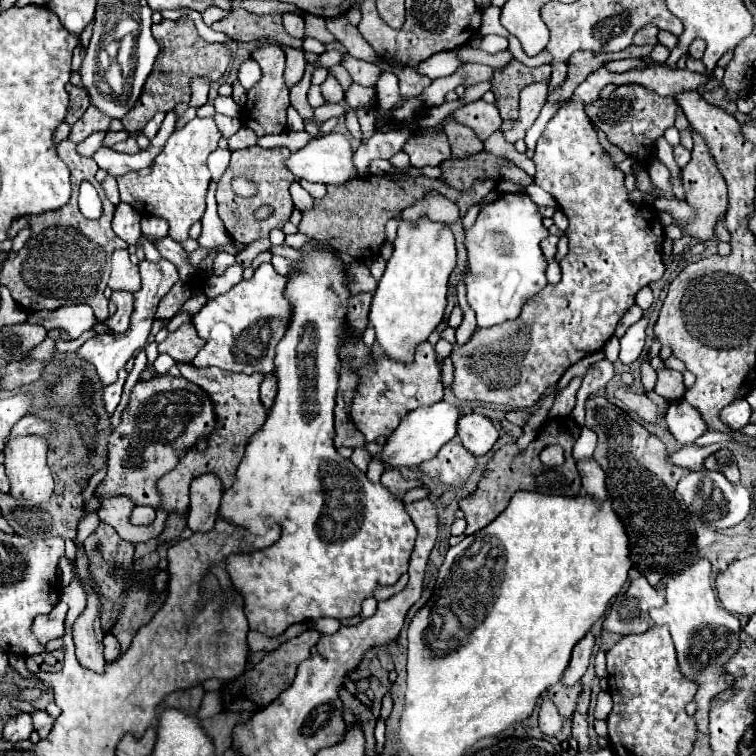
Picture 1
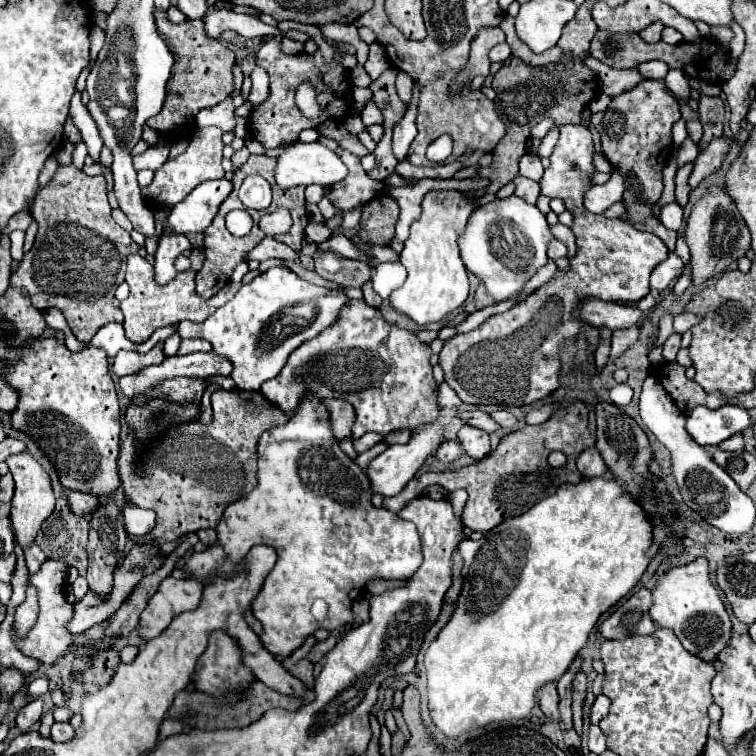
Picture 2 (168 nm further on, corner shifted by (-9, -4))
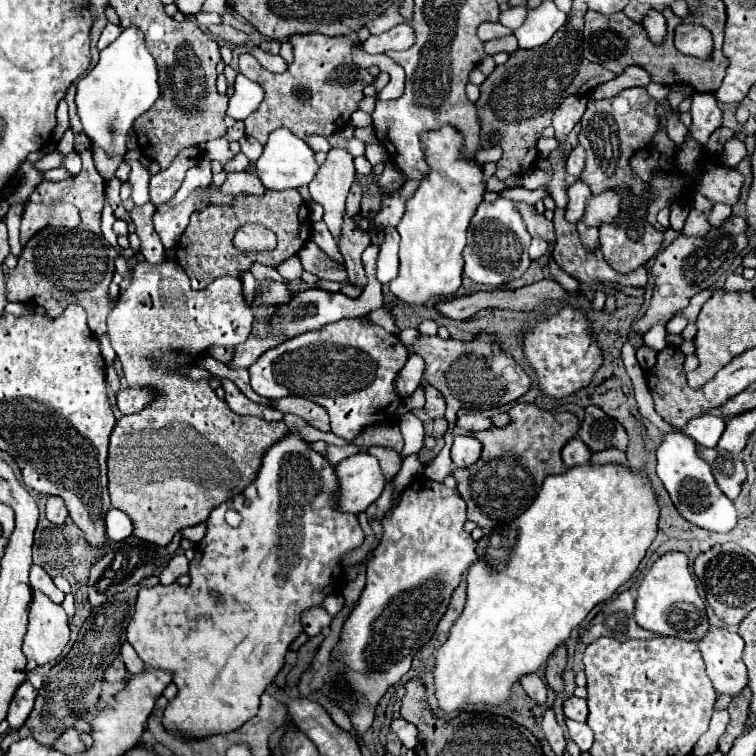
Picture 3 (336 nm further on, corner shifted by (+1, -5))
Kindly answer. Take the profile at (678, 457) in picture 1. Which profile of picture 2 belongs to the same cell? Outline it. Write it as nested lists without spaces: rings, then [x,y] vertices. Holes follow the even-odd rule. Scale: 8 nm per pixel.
[[[738,433],[738,435],[734,435],[734,437],[726,439],[726,441],[722,441],[722,443],[718,445],[718,449],[722,449],[722,451],[738,451],[738,449],[744,449],[742,435]]]

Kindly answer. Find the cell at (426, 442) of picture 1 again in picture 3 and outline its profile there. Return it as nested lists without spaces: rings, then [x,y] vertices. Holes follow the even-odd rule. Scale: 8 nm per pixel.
[[[358,452],[342,460],[336,468],[336,478],[340,482],[334,506],[344,512],[364,512],[384,490],[384,476],[378,460],[368,452]]]

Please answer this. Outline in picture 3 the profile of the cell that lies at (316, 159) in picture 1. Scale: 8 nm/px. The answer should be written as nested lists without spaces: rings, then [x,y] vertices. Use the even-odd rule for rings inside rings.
[[[276,128],[270,134],[262,156],[256,160],[256,174],[268,190],[286,190],[286,188],[298,188],[310,184],[318,168],[320,166],[314,160],[314,152],[306,146],[304,140],[300,140],[286,128]]]

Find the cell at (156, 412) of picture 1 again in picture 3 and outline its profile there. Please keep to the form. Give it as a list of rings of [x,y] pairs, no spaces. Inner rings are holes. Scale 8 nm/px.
[[[48,496],[48,502],[46,502],[46,518],[52,522],[52,524],[64,524],[64,520],[68,518],[68,510],[64,506],[64,500],[60,500],[58,496]]]

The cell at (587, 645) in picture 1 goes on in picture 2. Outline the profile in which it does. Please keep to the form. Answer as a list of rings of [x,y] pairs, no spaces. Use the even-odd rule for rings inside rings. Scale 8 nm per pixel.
[[[578,655],[576,661],[570,665],[570,669],[560,677],[558,681],[558,693],[560,693],[560,715],[562,715],[562,723],[564,729],[572,727],[572,681],[576,677],[576,673],[582,669],[582,657]]]

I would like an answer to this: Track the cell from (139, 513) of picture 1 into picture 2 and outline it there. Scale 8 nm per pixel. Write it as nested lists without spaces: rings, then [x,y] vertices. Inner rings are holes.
[[[126,505],[124,507],[124,523],[126,523],[126,531],[130,535],[136,535],[136,537],[146,535],[154,529],[154,511]]]

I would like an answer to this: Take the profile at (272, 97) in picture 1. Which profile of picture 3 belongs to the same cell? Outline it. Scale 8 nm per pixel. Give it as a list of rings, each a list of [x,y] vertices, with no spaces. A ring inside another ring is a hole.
[[[318,32],[294,34],[290,44],[294,48],[294,62],[284,74],[264,70],[250,54],[240,56],[240,72],[264,88],[260,108],[244,120],[246,134],[254,136],[260,144],[266,144],[268,134],[280,126],[302,140],[308,136],[332,136],[350,122],[352,112],[358,110],[360,100],[364,98],[362,90],[374,82],[374,76],[366,68],[354,64],[352,52],[360,44],[350,36],[328,38]]]

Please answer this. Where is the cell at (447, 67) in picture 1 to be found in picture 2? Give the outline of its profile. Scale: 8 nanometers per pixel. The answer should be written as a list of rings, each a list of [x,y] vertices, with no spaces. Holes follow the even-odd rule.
[[[414,83],[414,89],[412,89],[412,101],[408,103],[408,111],[406,111],[406,115],[402,117],[402,121],[394,127],[392,151],[394,151],[394,155],[396,155],[398,161],[406,159],[408,149],[410,149],[410,145],[412,145],[416,133],[418,133],[418,129],[416,129],[416,113],[418,113],[416,107],[418,107],[418,103],[414,103],[414,101],[418,101],[420,89],[422,89],[422,87],[420,87],[418,83]]]

